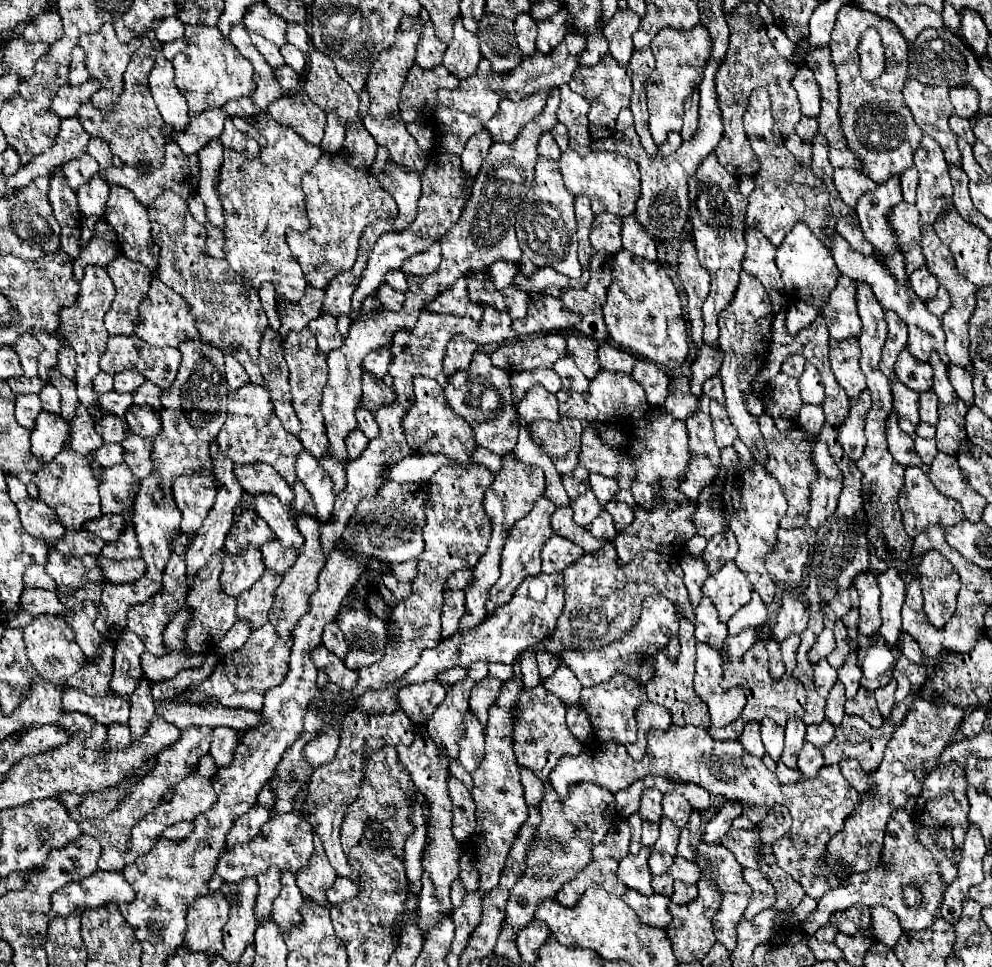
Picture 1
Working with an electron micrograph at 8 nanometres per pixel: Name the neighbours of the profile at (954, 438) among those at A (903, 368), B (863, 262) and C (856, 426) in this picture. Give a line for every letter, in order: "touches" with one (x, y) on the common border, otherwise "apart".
A: touches (933, 374)
B: touches (939, 357)
C: apart

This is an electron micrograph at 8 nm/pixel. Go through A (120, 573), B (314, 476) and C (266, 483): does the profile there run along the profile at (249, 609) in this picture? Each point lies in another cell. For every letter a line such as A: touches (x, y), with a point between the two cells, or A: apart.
A: apart
B: apart
C: apart

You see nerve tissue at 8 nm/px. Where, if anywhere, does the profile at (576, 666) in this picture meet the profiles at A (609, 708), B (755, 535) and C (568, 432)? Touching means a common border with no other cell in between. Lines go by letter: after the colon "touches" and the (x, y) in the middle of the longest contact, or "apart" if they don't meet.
A: touches (613, 676)
B: apart
C: apart

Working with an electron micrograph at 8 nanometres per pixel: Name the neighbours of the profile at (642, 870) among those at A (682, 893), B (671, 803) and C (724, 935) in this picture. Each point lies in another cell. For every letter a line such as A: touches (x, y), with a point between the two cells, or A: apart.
A: apart
B: apart
C: apart

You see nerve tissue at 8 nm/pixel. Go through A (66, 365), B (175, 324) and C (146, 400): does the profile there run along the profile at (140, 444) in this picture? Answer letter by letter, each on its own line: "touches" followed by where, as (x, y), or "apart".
A: apart
B: apart
C: apart

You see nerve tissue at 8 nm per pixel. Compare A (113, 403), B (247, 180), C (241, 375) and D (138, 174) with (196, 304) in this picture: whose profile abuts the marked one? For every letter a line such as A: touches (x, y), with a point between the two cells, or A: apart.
A: apart
B: touches (239, 275)
C: touches (240, 364)
D: touches (168, 190)

